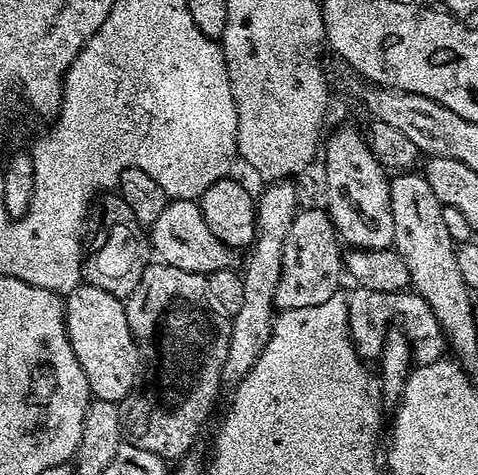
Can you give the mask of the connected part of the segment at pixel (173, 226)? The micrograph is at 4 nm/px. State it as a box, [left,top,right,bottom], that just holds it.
[148,199,238,276]

